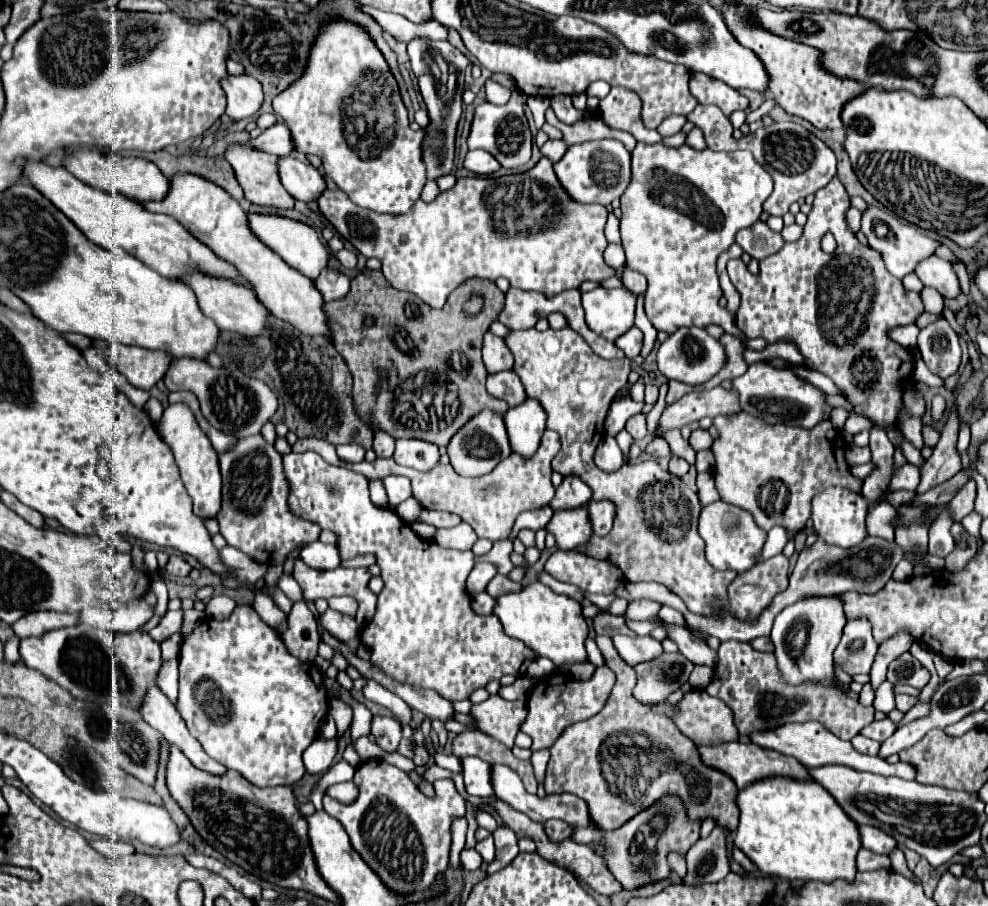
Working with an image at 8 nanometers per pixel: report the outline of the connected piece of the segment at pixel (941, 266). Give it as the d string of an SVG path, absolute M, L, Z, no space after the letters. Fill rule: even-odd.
M930 255L930 257L922 259L916 265L916 275L924 285L934 287L944 297L956 297L960 291L958 277L956 277L952 265L944 259L940 259L938 255Z

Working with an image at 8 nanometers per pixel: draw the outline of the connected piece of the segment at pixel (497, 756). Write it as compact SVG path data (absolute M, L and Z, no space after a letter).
M464 731L458 733L452 739L452 755L464 759L464 757L480 757L488 763L500 763L500 765L508 765L510 769L514 769L522 781L528 793L536 793L536 777L532 771L532 763L530 761L520 761L512 755L512 751L502 745L500 741L496 741L490 735L484 735L480 731Z

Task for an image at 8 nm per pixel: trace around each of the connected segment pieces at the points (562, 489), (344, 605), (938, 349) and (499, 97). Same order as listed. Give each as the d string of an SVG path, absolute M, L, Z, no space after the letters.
M566 475L556 491L556 497L552 499L550 507L554 511L564 511L564 509L574 509L584 503L588 503L592 497L590 487L584 485L576 475Z
M350 596L330 597L330 599L328 599L328 605L330 605L332 609L336 609L336 611L340 611L340 613L350 615L351 617L355 617L356 611L358 611L357 601Z
M940 319L920 331L918 349L928 369L942 379L956 375L962 365L958 335L946 319Z
M486 81L486 101L494 103L494 105L504 105L510 99L510 89L494 83L494 81Z

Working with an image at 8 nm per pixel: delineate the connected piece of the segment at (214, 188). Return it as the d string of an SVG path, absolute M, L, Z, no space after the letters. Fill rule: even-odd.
M176 175L170 181L170 191L166 199L156 203L146 203L144 207L152 213L164 213L182 223L198 241L208 245L218 257L234 263L252 287L258 299L268 307L268 311L296 327L300 333L308 337L326 337L332 339L332 329L328 325L328 315L324 311L322 293L316 289L314 281L300 275L296 269L288 267L274 251L270 251L264 243L260 243L246 223L246 211L218 185L198 177L198 175Z

